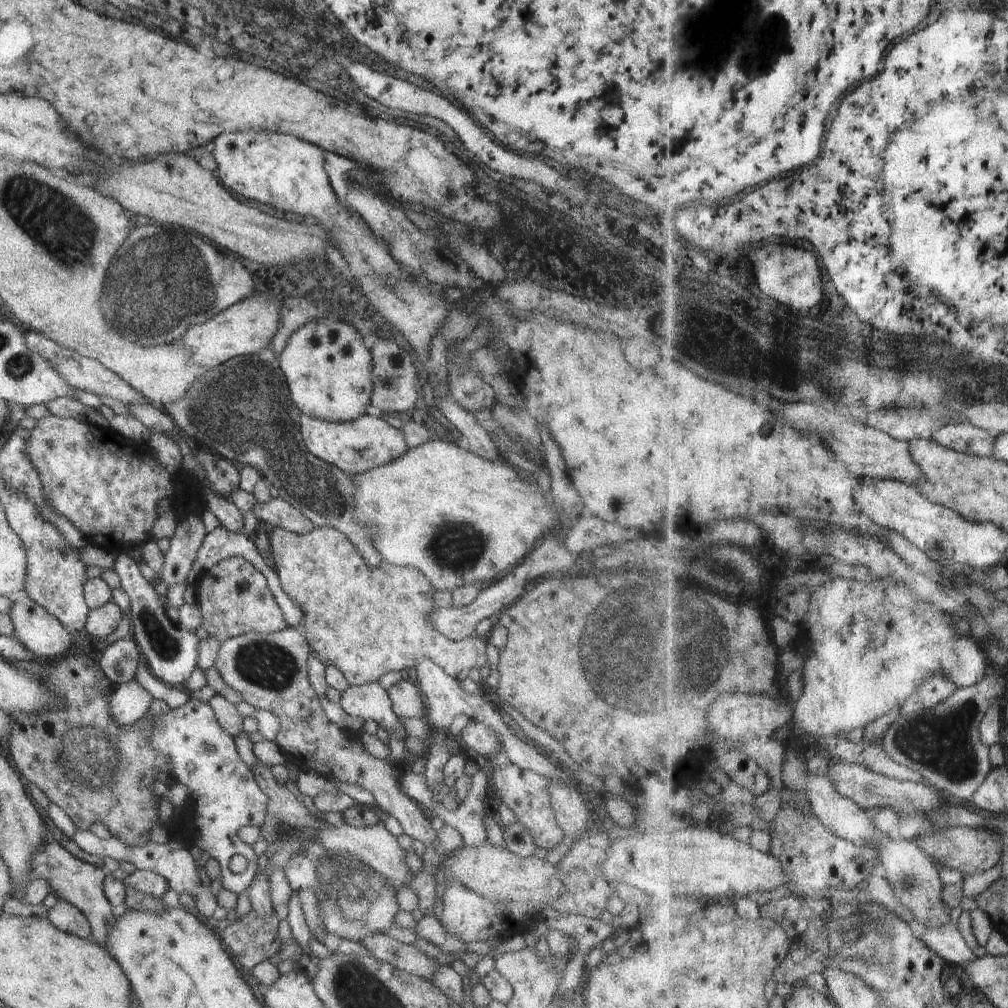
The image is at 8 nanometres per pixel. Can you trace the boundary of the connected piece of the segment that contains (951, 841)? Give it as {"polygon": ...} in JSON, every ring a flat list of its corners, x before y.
{"polygon":[[949,827,941,829,934,834,928,834,926,838,918,838,916,844,930,856,943,870,943,867,961,872,962,874,976,875,998,866,1002,861,1004,852,1004,840,1000,834,992,830,980,830,980,828]]}

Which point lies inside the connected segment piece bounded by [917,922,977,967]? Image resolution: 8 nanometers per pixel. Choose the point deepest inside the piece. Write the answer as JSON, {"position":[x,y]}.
{"position":[947,941]}

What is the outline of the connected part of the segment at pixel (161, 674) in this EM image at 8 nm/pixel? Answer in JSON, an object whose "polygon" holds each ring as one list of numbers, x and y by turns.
{"polygon":[[126,553,119,554,114,561,112,570,120,576,120,586,128,596,133,641,140,651,144,665,150,673,159,681,166,684,184,684,192,670,197,668,198,652,200,652,200,640,196,637,193,630,184,628,180,624,179,608,172,606,167,609,166,597,160,596,141,574,141,569]]}

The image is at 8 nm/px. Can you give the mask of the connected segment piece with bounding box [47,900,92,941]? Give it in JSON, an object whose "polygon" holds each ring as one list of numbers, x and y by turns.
{"polygon":[[59,900,58,903,49,910,47,920,61,932,66,932,83,940,92,941,90,926,84,914,77,910,72,904]]}

